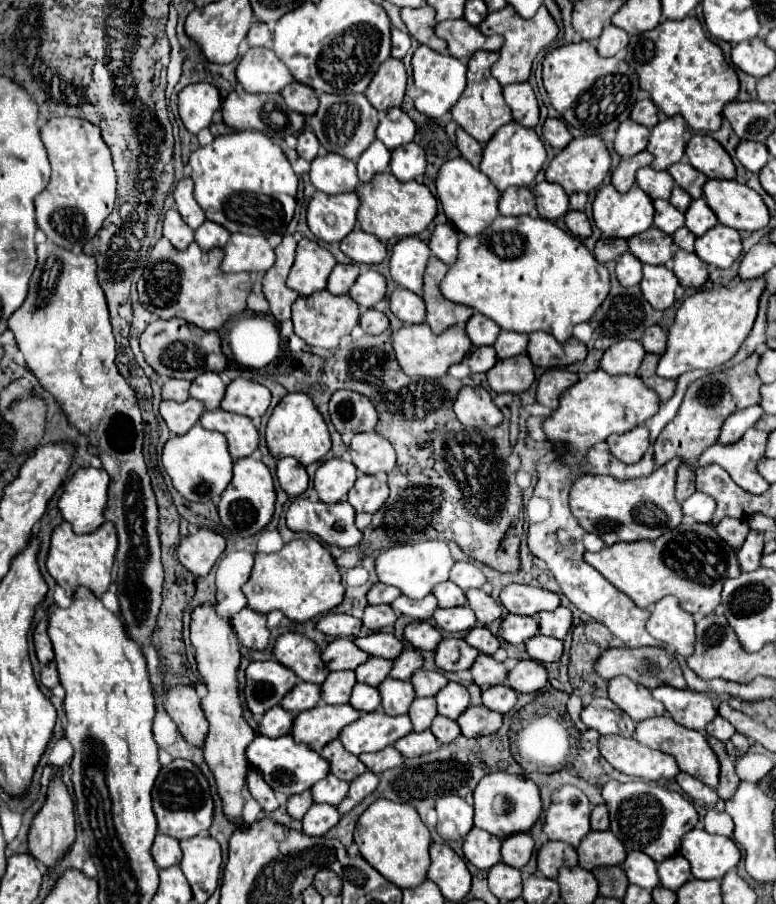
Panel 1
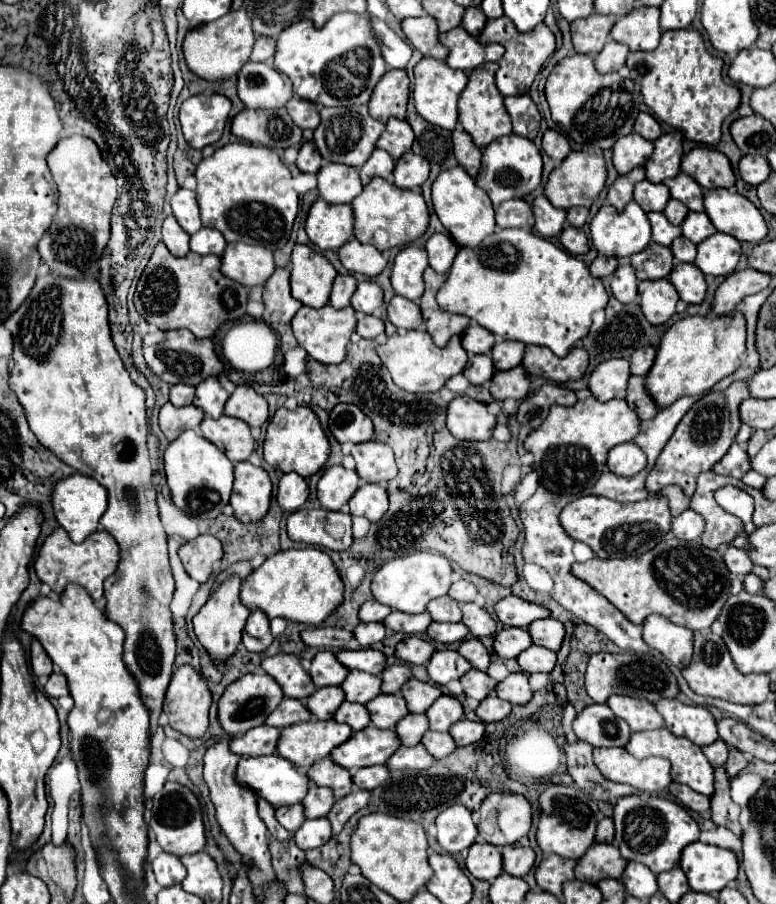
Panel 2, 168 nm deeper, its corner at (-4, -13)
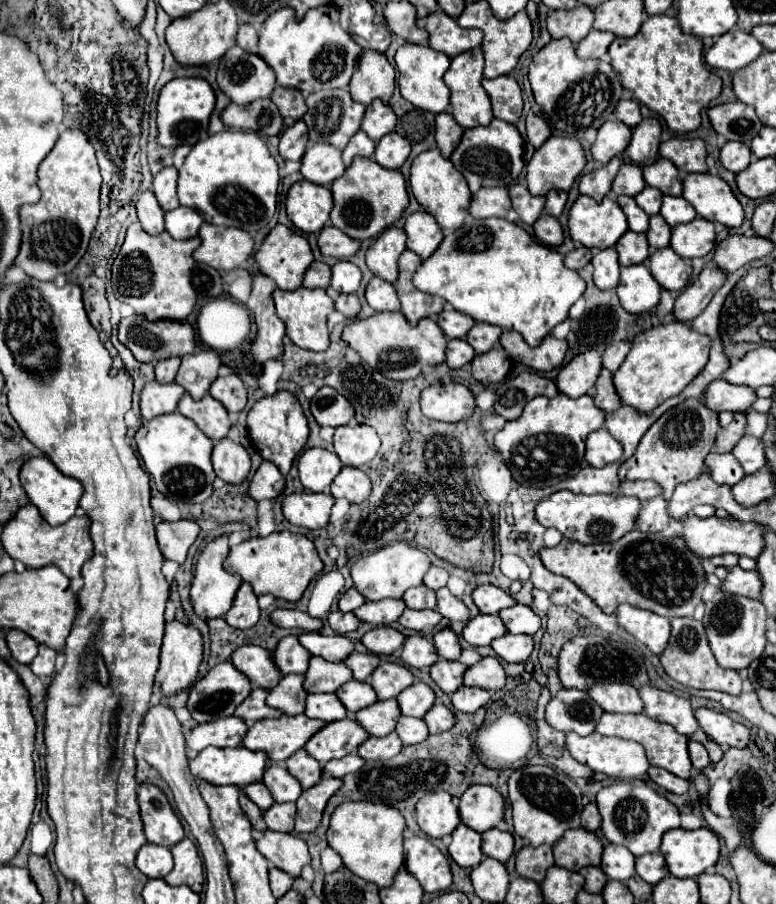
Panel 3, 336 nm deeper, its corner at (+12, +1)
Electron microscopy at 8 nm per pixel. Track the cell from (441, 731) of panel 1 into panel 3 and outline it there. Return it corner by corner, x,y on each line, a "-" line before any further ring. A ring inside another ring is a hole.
400,717
396,725
396,733
400,735
404,745
416,745
428,737
428,727
422,719
416,717

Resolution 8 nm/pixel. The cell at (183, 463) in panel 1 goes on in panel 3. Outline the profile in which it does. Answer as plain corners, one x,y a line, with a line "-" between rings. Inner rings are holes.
172,413
144,421
134,439
146,471
154,477
162,495
182,503
202,503
212,495
212,483
216,475
212,469
210,453
214,443
188,417

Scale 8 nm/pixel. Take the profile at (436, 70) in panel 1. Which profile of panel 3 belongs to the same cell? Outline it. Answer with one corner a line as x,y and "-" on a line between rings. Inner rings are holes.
404,43
398,51
396,51
396,67
400,71
400,81
398,81
398,87
400,87
400,93
406,101
410,101
414,107
420,107
420,109
428,109
430,113
442,113
448,109
450,101
450,91
448,87
444,85
444,73
448,71
450,67
450,57
446,57
444,53
440,51
434,51
430,47
424,47
424,45
414,45
414,43

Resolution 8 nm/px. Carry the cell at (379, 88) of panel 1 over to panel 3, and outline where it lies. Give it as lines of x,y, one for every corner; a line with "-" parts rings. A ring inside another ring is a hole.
364,49
358,59
354,77
350,81
352,99
362,105
370,105
374,99
388,103
394,85
396,85
396,71
388,63
386,55

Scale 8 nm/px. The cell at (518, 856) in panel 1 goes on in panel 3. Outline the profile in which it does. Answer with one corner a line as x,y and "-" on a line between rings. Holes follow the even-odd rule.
488,829
486,833
482,833
482,851
488,857
506,863
514,853
514,837
508,831

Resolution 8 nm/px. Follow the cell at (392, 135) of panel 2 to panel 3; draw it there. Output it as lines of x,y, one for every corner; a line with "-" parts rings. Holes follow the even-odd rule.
374,101
366,107
366,115
362,119
362,129
372,137
372,141
380,141
384,135
392,133
396,127
396,115
390,105
382,101

